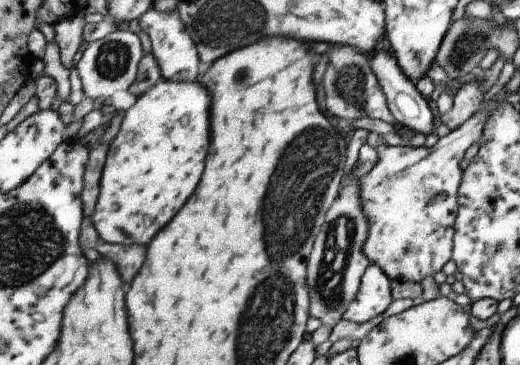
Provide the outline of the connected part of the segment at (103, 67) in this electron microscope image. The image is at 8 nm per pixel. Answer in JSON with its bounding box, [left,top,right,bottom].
[76,28,143,99]

